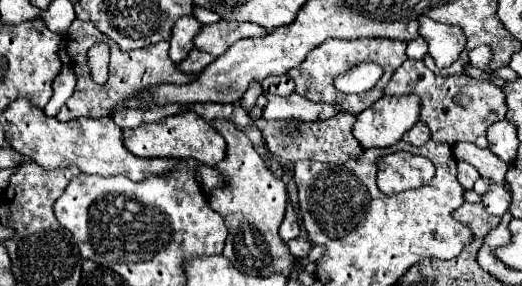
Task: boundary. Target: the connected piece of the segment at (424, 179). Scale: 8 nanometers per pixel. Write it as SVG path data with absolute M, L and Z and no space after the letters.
M397 151L385 155L377 171L377 187L385 195L397 195L407 189L419 189L431 181L431 161L423 155Z

